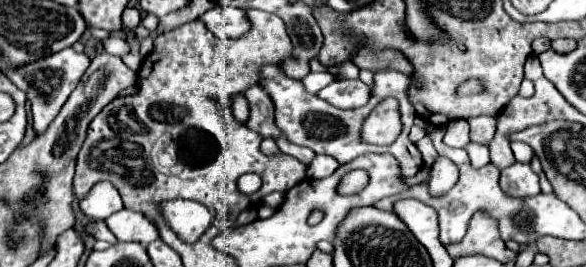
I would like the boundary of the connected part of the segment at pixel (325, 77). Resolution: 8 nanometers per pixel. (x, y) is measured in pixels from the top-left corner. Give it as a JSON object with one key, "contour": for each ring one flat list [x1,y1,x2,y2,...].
{"contour":[[309,72,305,78,303,78,303,84,305,84,305,88,307,92,311,94,317,94,321,88,325,88,327,84,331,84,335,80,335,76,331,76,331,74,327,74,327,72,319,72,319,74,313,74,313,72]]}

